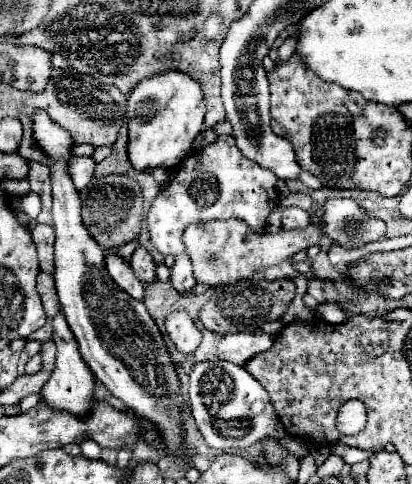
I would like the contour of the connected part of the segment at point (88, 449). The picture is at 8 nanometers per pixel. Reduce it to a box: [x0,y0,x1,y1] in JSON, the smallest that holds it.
[81,440,101,460]

